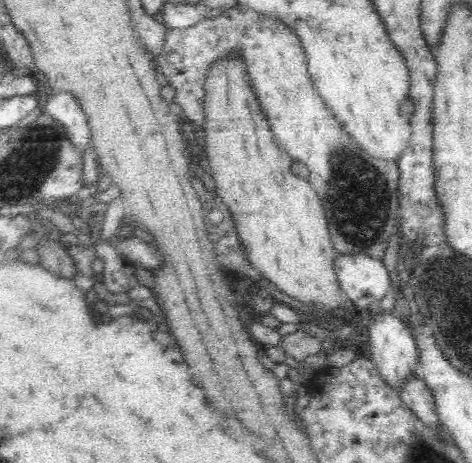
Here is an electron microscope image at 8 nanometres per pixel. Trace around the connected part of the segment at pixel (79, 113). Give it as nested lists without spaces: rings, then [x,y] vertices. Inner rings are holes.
[[[70,91],[53,92],[48,95],[45,110],[52,119],[66,127],[68,139],[84,152],[92,136],[87,117],[74,95]]]

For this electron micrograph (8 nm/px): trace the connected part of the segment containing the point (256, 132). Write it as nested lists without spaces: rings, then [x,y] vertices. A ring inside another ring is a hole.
[[[236,53],[228,58],[216,59],[208,68],[203,84],[204,120],[200,138],[204,144],[203,152],[206,153],[202,162],[216,183],[215,192],[234,219],[238,240],[246,253],[246,259],[258,269],[258,273],[274,283],[278,290],[302,303],[316,303],[326,308],[326,311],[341,313],[346,297],[339,287],[335,273],[337,252],[331,241],[322,200],[306,178],[300,178],[291,172],[290,166],[294,160],[286,156],[286,151],[282,152],[282,147],[270,131],[270,123],[259,105],[247,73],[248,68],[243,63],[243,57]]]

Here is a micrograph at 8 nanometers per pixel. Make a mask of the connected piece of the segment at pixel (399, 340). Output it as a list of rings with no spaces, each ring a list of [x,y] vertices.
[[[391,311],[378,312],[374,316],[370,316],[368,325],[368,336],[370,344],[371,359],[374,361],[374,366],[378,369],[382,379],[386,384],[392,385],[394,389],[398,390],[410,375],[414,375],[416,366],[417,346],[414,340],[414,335],[410,326],[396,318]]]

